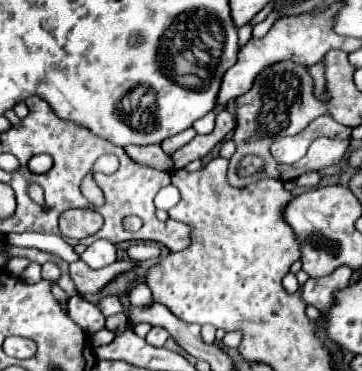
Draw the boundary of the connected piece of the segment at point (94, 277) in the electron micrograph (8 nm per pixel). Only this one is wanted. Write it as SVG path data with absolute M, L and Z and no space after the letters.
M77 260L77 262L69 264L69 274L71 274L71 278L73 278L79 294L95 294L105 284L109 284L117 274L127 272L131 268L133 268L131 262L115 262L115 264L107 266L107 268L93 270L83 260Z

